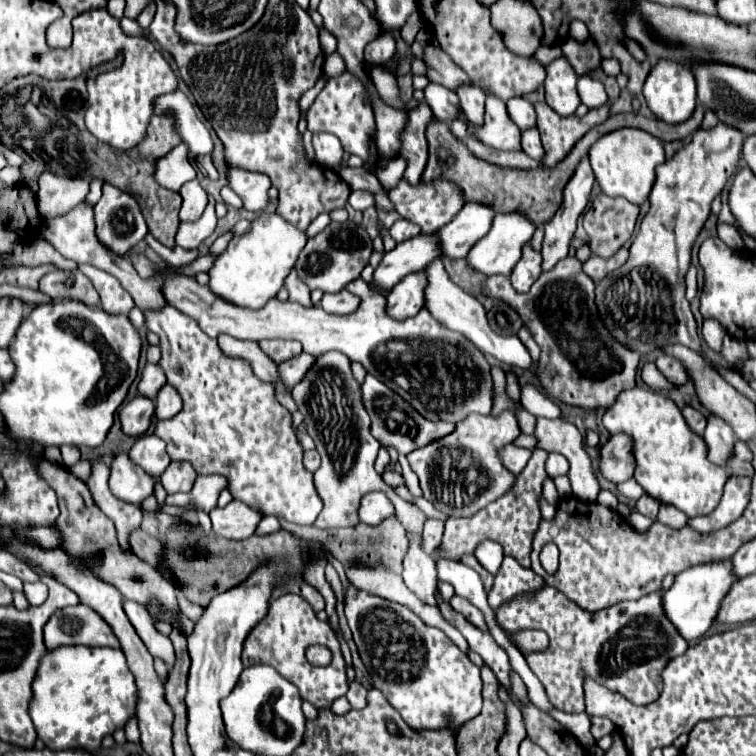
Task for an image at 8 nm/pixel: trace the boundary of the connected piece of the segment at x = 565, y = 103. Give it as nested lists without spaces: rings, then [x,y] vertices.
[[[555,58],[549,66],[545,66],[545,102],[561,116],[571,116],[575,114],[577,106],[581,104],[579,94],[577,94],[577,74],[571,68],[571,64],[567,64],[567,60]]]

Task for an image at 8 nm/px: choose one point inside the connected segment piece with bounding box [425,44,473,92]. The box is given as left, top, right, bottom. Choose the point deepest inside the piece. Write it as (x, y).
(440, 68)

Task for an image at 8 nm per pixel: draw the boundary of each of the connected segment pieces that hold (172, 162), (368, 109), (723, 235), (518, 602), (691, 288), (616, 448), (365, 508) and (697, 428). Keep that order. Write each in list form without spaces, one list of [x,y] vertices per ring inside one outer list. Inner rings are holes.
[[[181,144],[179,148],[173,148],[171,154],[167,154],[163,160],[157,160],[155,180],[159,180],[161,186],[179,190],[185,182],[195,178],[195,168],[187,160],[187,146]]]
[[[345,70],[337,78],[329,78],[307,112],[307,130],[313,134],[317,134],[317,132],[335,134],[341,140],[343,150],[347,154],[355,154],[355,156],[363,158],[363,162],[367,162],[371,140],[373,140],[377,128],[375,128],[371,96],[365,88],[365,84],[349,70]]]
[[[719,224],[717,226],[717,232],[719,232],[719,238],[729,246],[729,248],[745,248],[743,244],[743,238],[739,234],[739,230],[735,226],[729,226],[729,224]]]
[[[551,586],[539,588],[539,592],[531,592],[531,596],[517,596],[515,600],[509,600],[495,612],[499,624],[509,630],[517,632],[521,628],[535,628],[524,630],[541,630],[549,634],[549,646],[539,652],[531,652],[525,656],[527,664],[535,672],[535,676],[541,680],[541,684],[547,690],[547,696],[551,704],[563,712],[585,712],[583,702],[583,678],[591,676],[609,690],[615,690],[623,694],[633,704],[649,704],[655,698],[659,698],[659,692],[663,690],[663,678],[661,672],[669,660],[675,656],[685,654],[689,648],[687,640],[679,636],[677,628],[663,616],[663,596],[661,592],[653,592],[651,596],[643,596],[643,600],[635,602],[619,602],[611,608],[603,608],[601,612],[587,612],[573,604],[565,594]]]
[[[695,266],[689,268],[689,272],[685,276],[685,286],[687,286],[687,300],[693,300],[697,294],[697,270],[695,270]]]
[[[615,434],[601,446],[601,472],[611,482],[625,482],[633,478],[635,456],[631,456],[631,438],[625,434]]]
[[[371,492],[367,496],[363,496],[361,506],[359,506],[359,520],[375,526],[379,524],[383,518],[391,516],[395,512],[393,504],[389,502],[389,498],[383,492]]]
[[[687,406],[687,408],[683,408],[683,418],[685,418],[685,422],[687,422],[687,426],[695,432],[695,434],[699,434],[699,436],[703,436],[703,430],[705,430],[705,424],[707,424],[707,418],[701,414],[701,412],[697,412],[695,408],[691,408],[691,406]]]

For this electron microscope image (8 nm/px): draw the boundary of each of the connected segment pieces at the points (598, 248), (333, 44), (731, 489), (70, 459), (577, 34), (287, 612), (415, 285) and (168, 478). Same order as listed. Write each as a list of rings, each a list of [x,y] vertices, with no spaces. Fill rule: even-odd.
[[[599,194],[591,200],[589,212],[583,214],[583,228],[589,236],[591,254],[611,258],[617,248],[633,236],[639,208],[625,198],[609,198]]]
[[[324,28],[319,31],[319,40],[322,50],[325,50],[327,54],[335,52],[335,48],[337,48],[337,40],[335,40],[335,37]]]
[[[731,476],[725,484],[725,492],[719,506],[707,516],[689,520],[689,526],[697,532],[713,532],[713,530],[725,528],[745,512],[749,500],[751,500],[751,478]]]
[[[61,446],[61,454],[63,454],[63,464],[67,468],[79,462],[79,448],[75,446]]]
[[[573,22],[571,24],[571,28],[569,28],[569,36],[571,38],[575,38],[575,40],[579,40],[579,42],[583,42],[583,40],[587,40],[587,34],[589,34],[589,30],[587,30],[587,26],[583,24],[583,22]]]
[[[285,594],[271,602],[267,620],[257,624],[245,642],[243,664],[245,666],[271,664],[277,672],[281,672],[287,680],[291,680],[299,688],[303,700],[311,702],[315,708],[329,708],[333,704],[333,700],[339,696],[345,696],[345,692],[349,688],[347,664],[341,654],[341,646],[339,646],[335,632],[331,630],[331,626],[327,622],[317,620],[317,616],[315,616],[313,608],[307,604],[307,600],[297,594]],[[313,644],[327,646],[333,652],[331,664],[313,666],[307,660],[305,650]]]
[[[413,272],[395,284],[395,288],[387,294],[387,310],[393,318],[405,320],[415,316],[423,306],[423,290],[427,288],[427,274]]]
[[[171,462],[169,468],[159,476],[163,488],[169,494],[189,492],[195,484],[195,478],[197,478],[197,472],[187,462]]]

